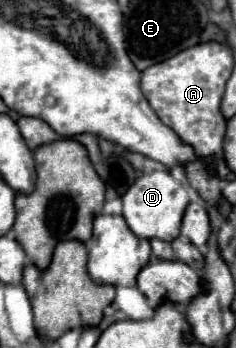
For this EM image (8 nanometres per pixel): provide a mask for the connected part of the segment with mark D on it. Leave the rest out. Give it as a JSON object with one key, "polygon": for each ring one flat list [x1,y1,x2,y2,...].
{"polygon":[[183,168,170,172,151,171,147,175,141,175,123,195,123,217,137,237,163,239,171,243,179,237,181,219,187,203,198,198,199,195,190,187]]}

